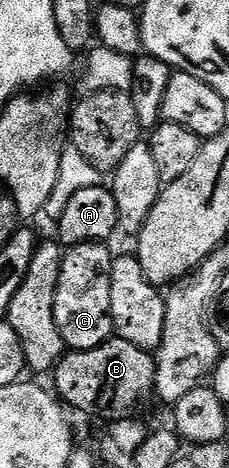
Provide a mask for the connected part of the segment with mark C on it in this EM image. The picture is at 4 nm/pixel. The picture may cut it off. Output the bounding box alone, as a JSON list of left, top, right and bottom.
[55,242,115,351]

